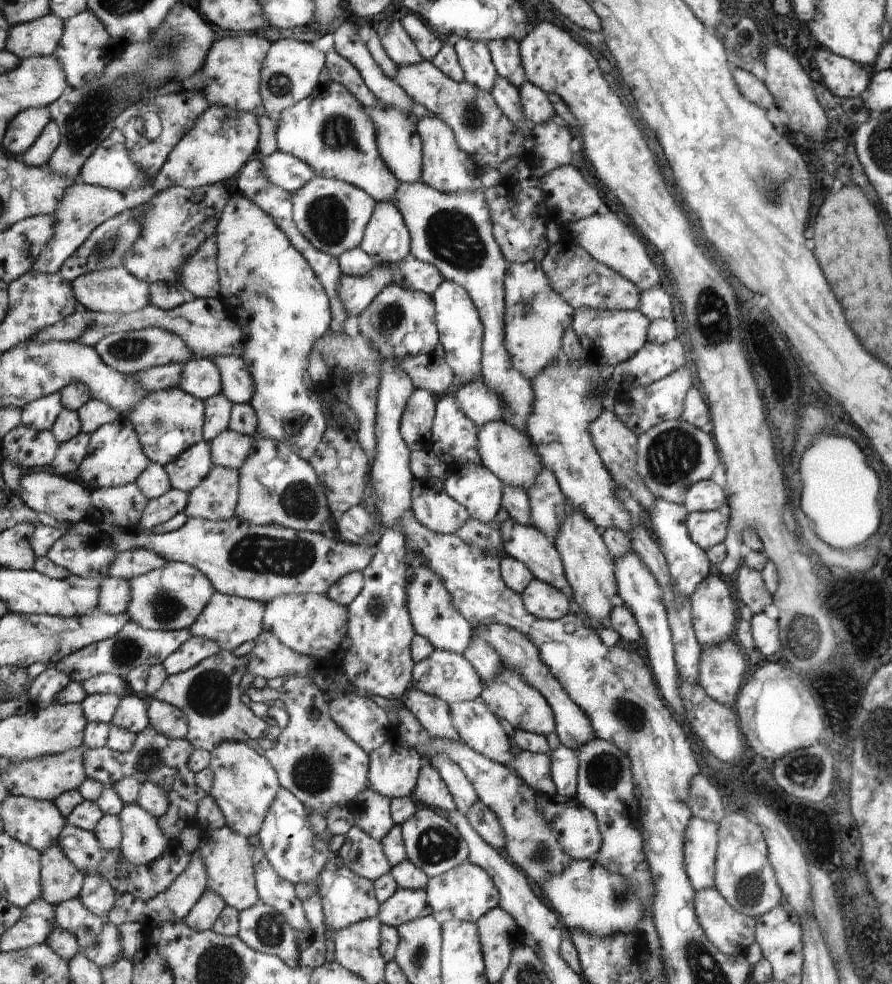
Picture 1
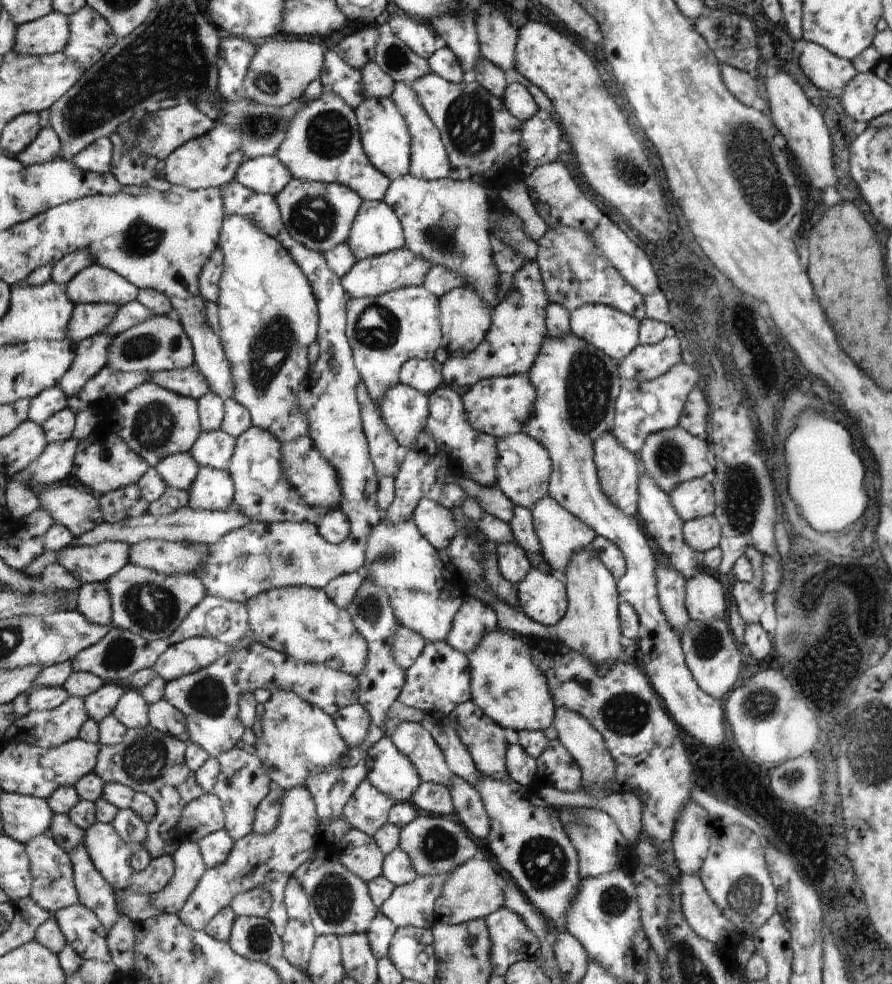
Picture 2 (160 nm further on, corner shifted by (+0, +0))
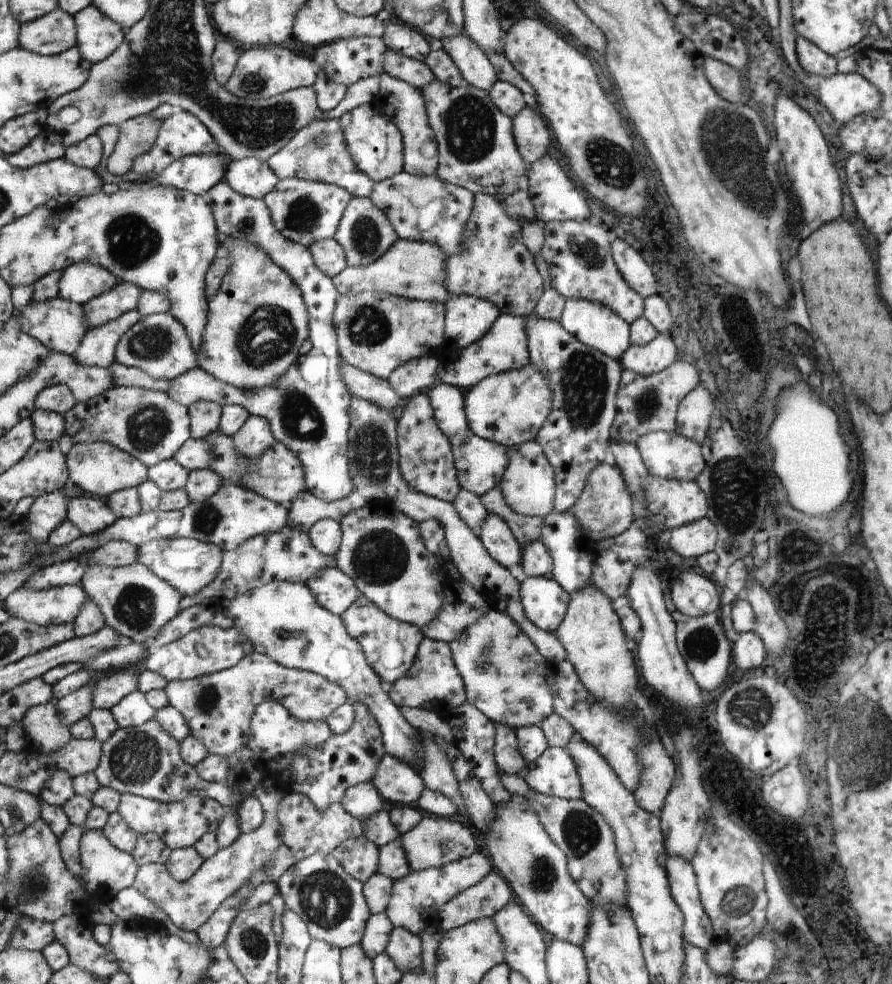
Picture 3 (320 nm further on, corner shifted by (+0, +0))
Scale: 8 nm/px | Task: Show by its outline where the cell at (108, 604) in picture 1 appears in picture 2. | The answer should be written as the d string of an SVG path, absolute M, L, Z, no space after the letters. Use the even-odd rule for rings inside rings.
M81 583L75 608L95 625L109 626L113 620L112 597L104 583Z

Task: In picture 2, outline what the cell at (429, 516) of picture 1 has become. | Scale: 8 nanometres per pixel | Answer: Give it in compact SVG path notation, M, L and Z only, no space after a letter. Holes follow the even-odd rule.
M424 498L419 500L412 514L417 527L438 552L446 550L457 535L457 522L451 510Z

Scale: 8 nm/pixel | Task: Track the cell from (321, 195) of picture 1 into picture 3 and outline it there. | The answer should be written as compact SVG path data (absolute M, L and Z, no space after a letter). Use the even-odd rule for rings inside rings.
M280 179L276 188L270 191L262 200L270 208L273 224L282 232L286 238L294 243L305 245L306 248L320 239L333 238L338 223L342 218L344 209L348 207L349 200L353 196L346 189L330 183L321 183L308 179Z

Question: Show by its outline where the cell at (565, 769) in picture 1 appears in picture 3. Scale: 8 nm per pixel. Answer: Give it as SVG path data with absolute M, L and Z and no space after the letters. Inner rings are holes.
M548 748L536 760L526 764L522 774L532 791L563 799L580 799L584 794L576 761L564 748Z

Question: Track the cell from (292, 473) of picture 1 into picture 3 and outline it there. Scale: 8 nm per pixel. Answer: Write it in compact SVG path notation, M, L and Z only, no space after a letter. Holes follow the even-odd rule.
M252 413L232 437L237 453L245 459L260 458L276 442L269 421Z

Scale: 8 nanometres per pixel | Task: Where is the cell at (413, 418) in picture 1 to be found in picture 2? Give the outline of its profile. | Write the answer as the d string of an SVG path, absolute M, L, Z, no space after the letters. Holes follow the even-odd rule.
M398 382L379 398L378 412L403 449L415 445L430 416L427 395Z

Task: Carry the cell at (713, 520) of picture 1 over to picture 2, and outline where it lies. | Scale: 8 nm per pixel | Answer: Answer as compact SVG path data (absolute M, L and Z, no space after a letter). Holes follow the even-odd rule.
M713 514L686 521L683 534L690 548L700 555L712 551L721 543L720 524Z

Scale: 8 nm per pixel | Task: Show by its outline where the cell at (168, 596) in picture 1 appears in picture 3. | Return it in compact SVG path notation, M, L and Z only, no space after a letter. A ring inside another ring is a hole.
M138 562L128 566L110 568L106 565L82 564L84 574L81 578L81 587L105 615L105 626L113 628L124 640L134 641L138 644L154 648L156 635L160 634L162 628L166 627L178 614L180 614L181 602L185 601L182 594L178 592L168 581L156 576L147 566Z

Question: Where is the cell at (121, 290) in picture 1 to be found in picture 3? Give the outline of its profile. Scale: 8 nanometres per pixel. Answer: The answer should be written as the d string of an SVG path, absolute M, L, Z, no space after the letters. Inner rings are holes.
M75 262L61 270L58 297L83 305L117 286L117 277L102 265Z

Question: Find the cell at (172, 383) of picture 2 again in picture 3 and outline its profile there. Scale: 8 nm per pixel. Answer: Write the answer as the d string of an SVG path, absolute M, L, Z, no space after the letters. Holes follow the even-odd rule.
M115 360L112 364L106 366L106 368L109 370L114 386L140 387L166 392L171 383L170 381L155 379L136 367L127 367L118 364Z

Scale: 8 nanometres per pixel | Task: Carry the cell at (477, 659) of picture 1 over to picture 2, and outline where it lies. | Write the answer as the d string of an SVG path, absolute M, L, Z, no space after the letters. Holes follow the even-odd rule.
M465 597L457 610L445 642L461 653L469 653L492 629L498 628L494 609L480 599Z

